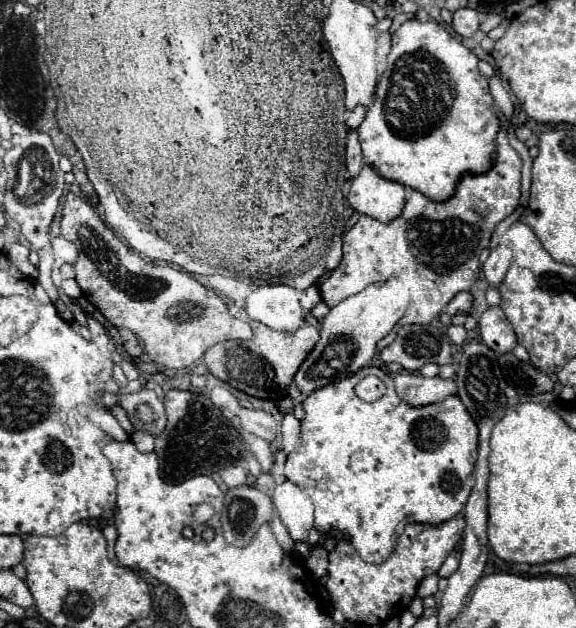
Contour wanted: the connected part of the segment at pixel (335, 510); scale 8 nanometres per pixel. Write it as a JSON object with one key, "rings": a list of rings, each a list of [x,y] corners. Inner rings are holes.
{"rings":[[[367,366],[343,380],[337,380],[333,384],[327,384],[325,388],[319,388],[315,392],[311,392],[305,400],[303,400],[303,410],[305,410],[305,418],[301,420],[301,444],[287,456],[285,462],[285,476],[287,480],[291,480],[293,484],[297,484],[299,488],[303,488],[313,504],[315,504],[315,528],[321,534],[327,534],[331,530],[343,530],[349,534],[349,542],[351,546],[361,554],[361,558],[369,564],[381,564],[389,558],[397,536],[403,532],[405,528],[405,520],[419,520],[425,524],[441,524],[449,518],[453,518],[455,514],[459,514],[463,510],[463,504],[467,502],[471,490],[473,490],[473,468],[477,466],[477,440],[479,440],[479,432],[477,432],[477,424],[475,420],[469,416],[467,408],[463,406],[463,402],[457,396],[449,396],[441,402],[433,402],[433,404],[425,404],[425,406],[409,406],[405,404],[393,386],[393,378],[389,372],[375,368],[375,366]],[[367,374],[375,374],[379,380],[383,380],[387,384],[387,394],[383,398],[379,398],[377,402],[363,402],[357,394],[355,394],[355,384],[365,378]]]}

